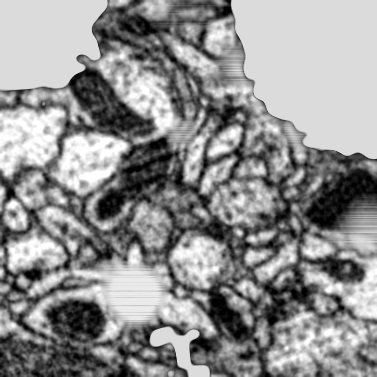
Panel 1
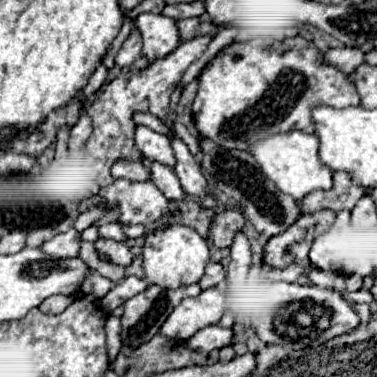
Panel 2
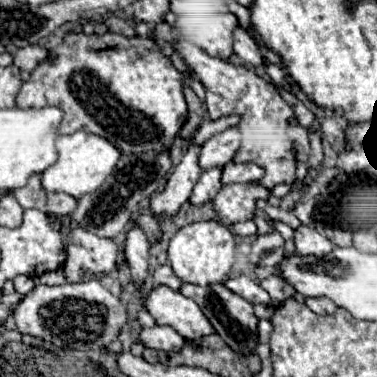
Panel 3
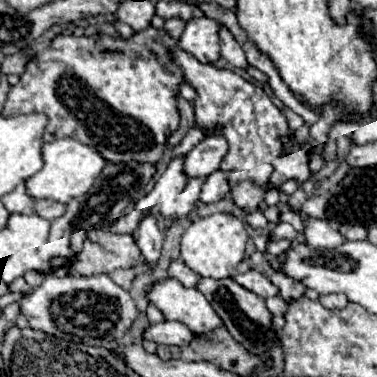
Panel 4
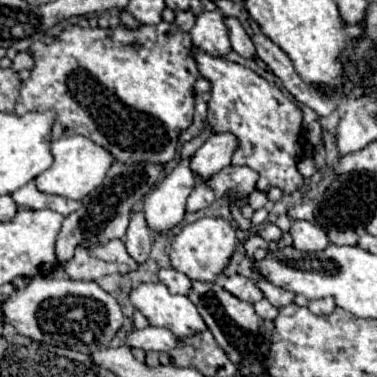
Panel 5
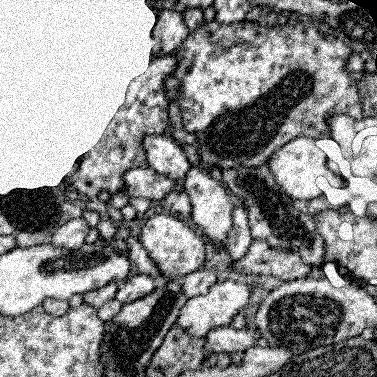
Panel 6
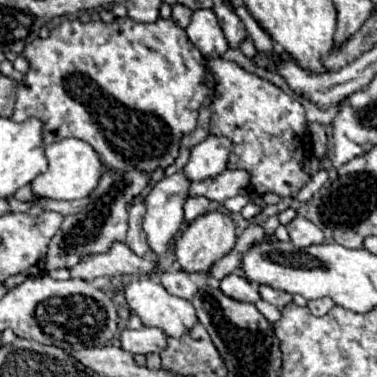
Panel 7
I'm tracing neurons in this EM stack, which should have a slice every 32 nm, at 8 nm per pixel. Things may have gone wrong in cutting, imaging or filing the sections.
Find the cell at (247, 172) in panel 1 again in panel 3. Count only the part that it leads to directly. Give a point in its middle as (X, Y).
(236, 173)

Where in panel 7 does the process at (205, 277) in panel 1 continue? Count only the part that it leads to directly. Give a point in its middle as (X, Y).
(207, 240)

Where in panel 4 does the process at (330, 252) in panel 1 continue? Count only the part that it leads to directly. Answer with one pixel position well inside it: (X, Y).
(319, 234)

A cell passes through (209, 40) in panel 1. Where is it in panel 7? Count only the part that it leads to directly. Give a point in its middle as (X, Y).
(206, 32)

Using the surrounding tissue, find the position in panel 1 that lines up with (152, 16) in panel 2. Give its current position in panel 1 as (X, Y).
(224, 16)

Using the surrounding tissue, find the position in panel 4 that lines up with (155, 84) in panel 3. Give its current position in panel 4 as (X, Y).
(143, 89)

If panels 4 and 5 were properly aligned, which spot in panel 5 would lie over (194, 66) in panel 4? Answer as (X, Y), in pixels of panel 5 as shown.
(206, 61)

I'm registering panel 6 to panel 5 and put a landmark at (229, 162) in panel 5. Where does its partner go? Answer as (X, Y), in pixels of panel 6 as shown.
(147, 162)

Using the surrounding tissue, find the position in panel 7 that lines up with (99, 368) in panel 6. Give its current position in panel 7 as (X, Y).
(277, 368)

